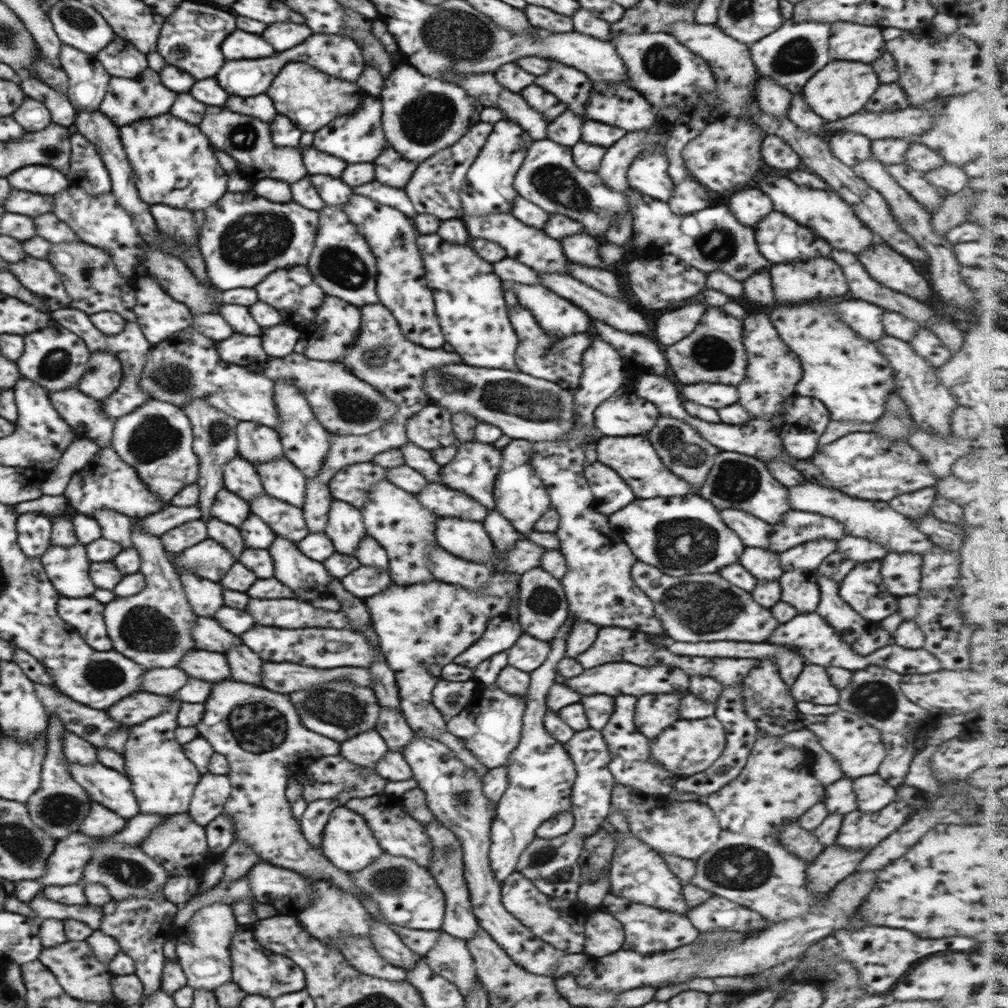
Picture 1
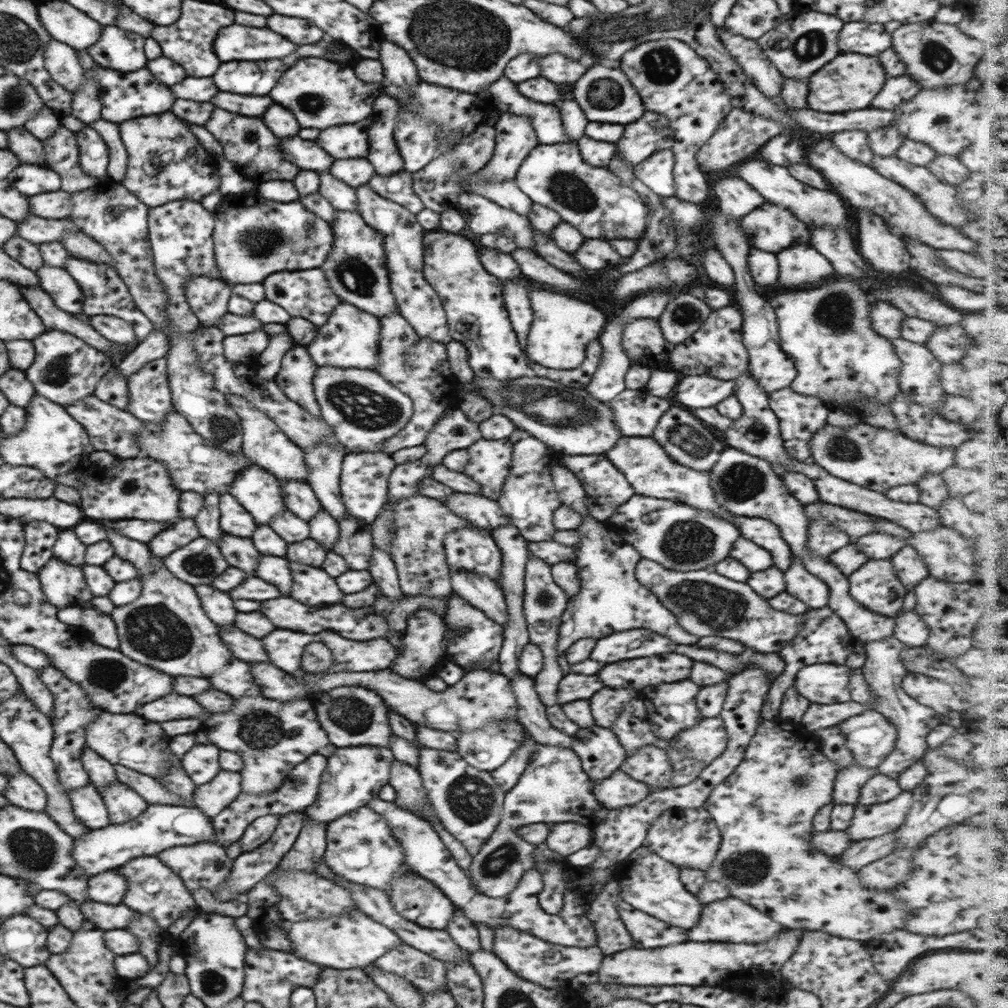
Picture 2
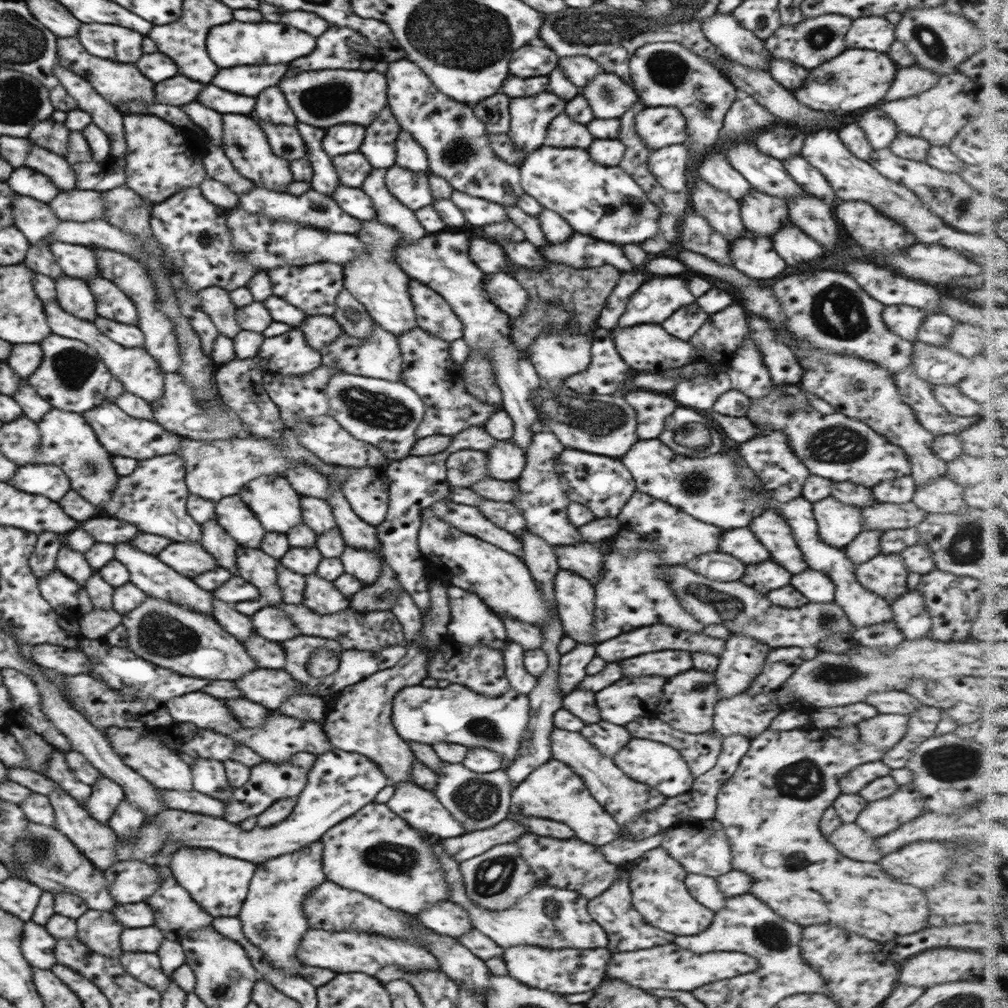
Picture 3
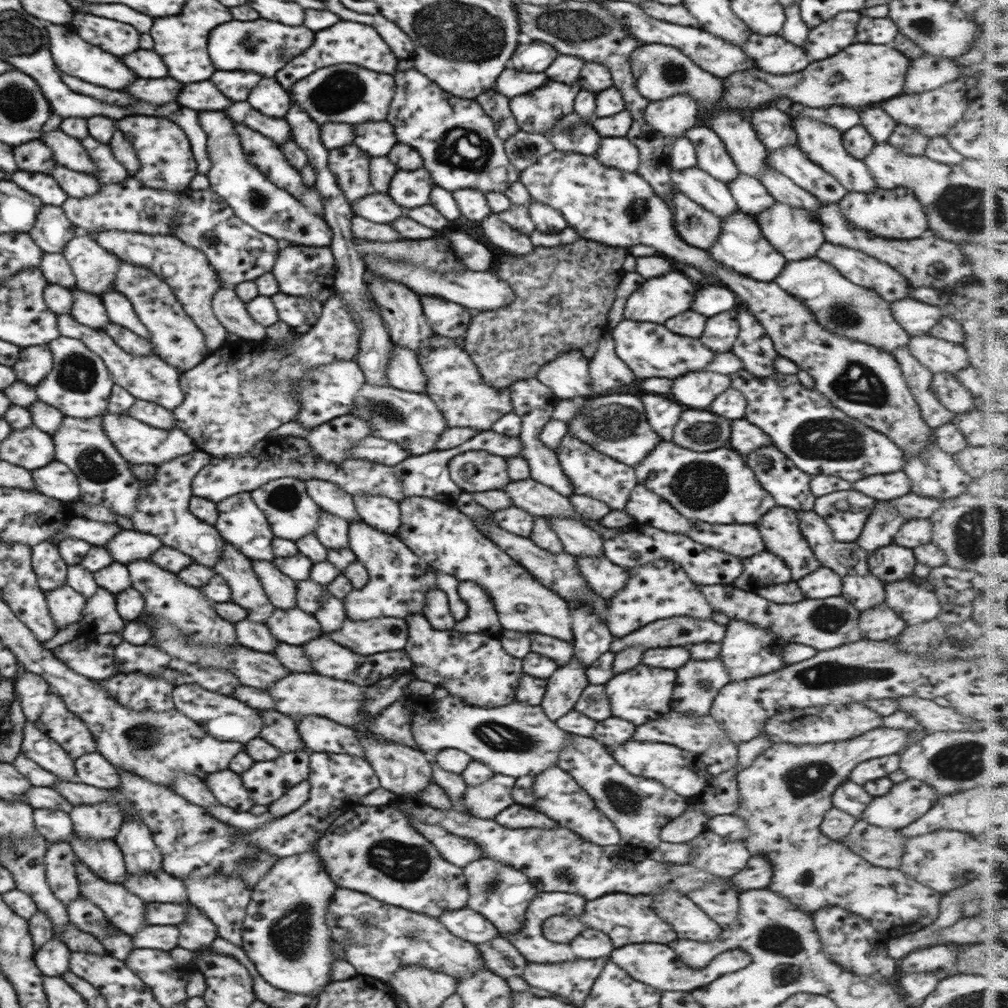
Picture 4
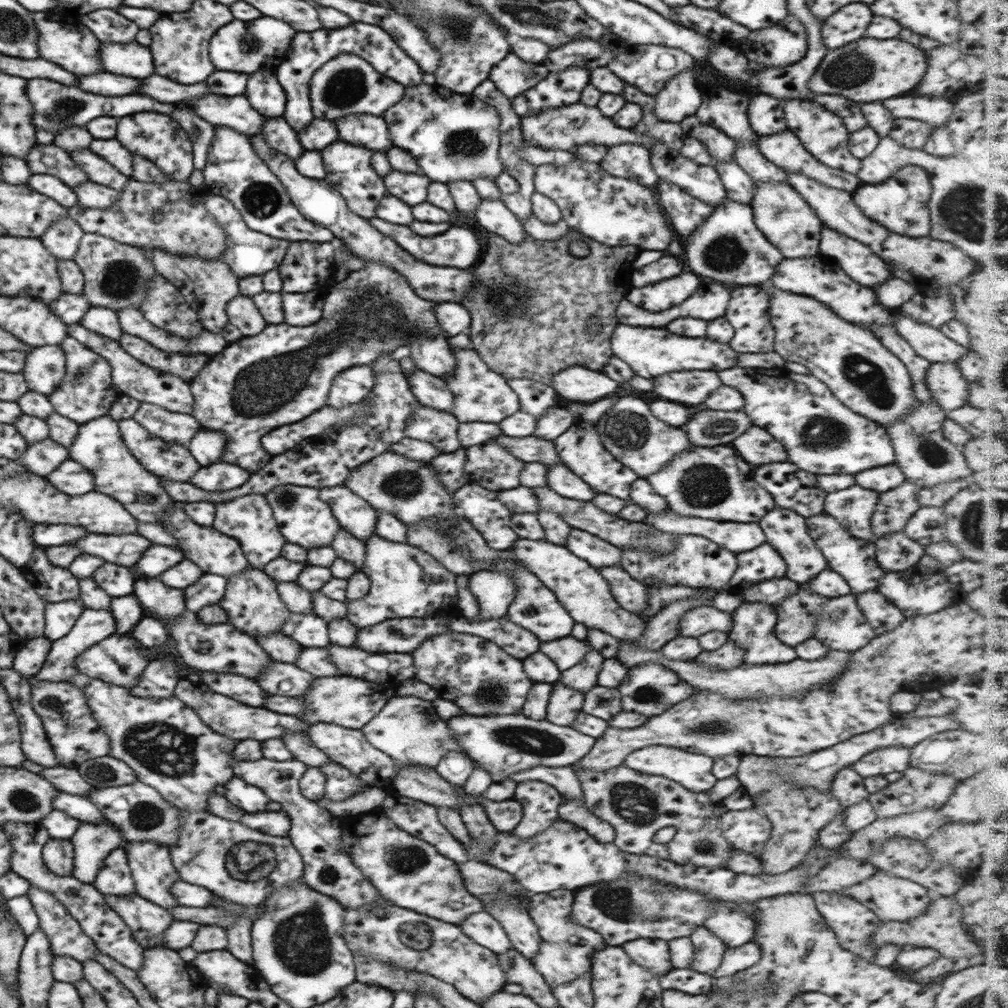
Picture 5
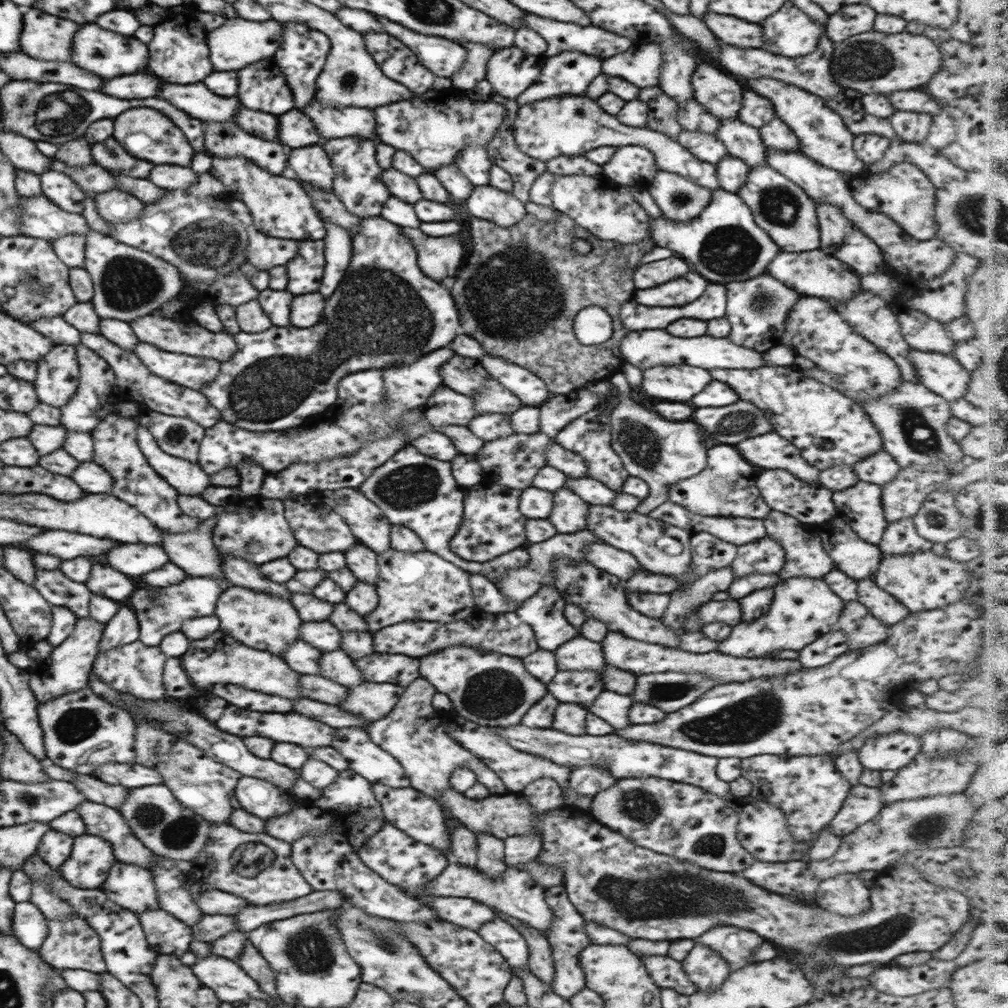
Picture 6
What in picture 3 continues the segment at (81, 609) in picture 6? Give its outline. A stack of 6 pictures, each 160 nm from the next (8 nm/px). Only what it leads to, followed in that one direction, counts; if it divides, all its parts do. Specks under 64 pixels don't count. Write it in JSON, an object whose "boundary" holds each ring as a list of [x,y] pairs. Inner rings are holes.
{"boundary":[[[42,531],[37,534],[38,540],[29,558],[29,567],[39,579],[57,568],[57,554],[61,547],[58,533]]]}

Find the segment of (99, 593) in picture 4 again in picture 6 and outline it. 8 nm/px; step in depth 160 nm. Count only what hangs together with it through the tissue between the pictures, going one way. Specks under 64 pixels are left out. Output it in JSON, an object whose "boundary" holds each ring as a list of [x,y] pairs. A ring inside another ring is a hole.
{"boundary":[[[91,617],[77,620],[76,628],[64,640],[64,643],[54,647],[48,659],[42,660],[41,663],[31,669],[32,675],[29,680],[29,687],[39,703],[47,703],[47,700],[52,700],[67,692],[76,692],[89,686],[89,674],[94,660],[99,654],[100,638],[104,628],[104,624],[96,622]]]}

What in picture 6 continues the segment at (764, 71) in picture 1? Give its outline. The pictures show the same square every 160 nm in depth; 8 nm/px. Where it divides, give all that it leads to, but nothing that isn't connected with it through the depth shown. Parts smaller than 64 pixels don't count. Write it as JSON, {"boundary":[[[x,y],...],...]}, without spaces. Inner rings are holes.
{"boundary":[[[865,3],[851,4],[829,15],[825,35],[833,42],[843,40],[872,30],[876,12]]]}

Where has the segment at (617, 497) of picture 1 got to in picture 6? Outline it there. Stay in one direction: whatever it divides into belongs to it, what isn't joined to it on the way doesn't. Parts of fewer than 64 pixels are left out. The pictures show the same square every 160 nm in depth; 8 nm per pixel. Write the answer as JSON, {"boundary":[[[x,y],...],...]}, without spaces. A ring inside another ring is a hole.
{"boundary":[[[597,407],[590,412],[583,414],[567,424],[553,440],[556,444],[562,446],[570,452],[579,454],[586,463],[587,476],[603,482],[608,488],[620,493],[624,481],[629,477],[628,471],[624,468],[621,458],[611,447],[609,424],[609,414],[606,413],[605,407]]]}

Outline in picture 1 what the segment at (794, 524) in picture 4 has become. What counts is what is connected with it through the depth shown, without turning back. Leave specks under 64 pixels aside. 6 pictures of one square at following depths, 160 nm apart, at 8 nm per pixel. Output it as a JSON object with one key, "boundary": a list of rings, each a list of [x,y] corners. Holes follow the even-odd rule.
{"boundary":[[[724,509],[719,511],[719,515],[746,546],[764,548],[769,545],[769,536],[773,530],[770,523],[743,510]]]}

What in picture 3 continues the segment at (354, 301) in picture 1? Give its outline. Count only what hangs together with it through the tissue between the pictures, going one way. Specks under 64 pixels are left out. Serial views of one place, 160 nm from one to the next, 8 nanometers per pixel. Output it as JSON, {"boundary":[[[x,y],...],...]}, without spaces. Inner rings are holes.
{"boundary":[[[376,220],[361,221],[361,225],[362,230],[355,236],[366,248],[355,259],[343,264],[343,288],[347,288],[367,308],[374,322],[384,330],[396,336],[403,335],[418,326],[414,305],[407,291],[410,278],[393,258],[393,249],[401,242],[402,235],[400,231]]]}

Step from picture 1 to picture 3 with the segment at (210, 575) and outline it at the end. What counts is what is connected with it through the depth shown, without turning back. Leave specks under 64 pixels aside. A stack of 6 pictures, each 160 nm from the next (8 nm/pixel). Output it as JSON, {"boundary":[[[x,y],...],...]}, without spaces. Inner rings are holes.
{"boundary":[[[172,543],[157,556],[178,574],[196,578],[218,567],[216,559],[200,543]]]}

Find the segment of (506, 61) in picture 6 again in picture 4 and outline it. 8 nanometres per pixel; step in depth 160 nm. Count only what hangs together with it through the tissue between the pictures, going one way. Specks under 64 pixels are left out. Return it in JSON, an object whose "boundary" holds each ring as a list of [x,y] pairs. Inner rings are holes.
{"boundary":[[[505,68],[497,78],[495,89],[500,95],[512,99],[534,91],[548,79],[544,72],[524,72],[515,68]]]}

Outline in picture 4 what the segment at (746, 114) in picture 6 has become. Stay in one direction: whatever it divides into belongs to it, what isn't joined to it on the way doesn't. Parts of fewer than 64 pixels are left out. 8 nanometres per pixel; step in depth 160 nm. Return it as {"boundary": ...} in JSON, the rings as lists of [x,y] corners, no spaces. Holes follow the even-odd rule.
{"boundary":[[[774,104],[756,109],[750,114],[752,127],[767,151],[797,145],[793,117],[778,111]]]}

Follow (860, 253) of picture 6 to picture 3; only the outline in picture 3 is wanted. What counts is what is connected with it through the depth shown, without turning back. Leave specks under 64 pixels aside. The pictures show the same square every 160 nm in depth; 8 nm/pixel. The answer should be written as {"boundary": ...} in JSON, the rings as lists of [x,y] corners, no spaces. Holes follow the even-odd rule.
{"boundary":[[[848,262],[844,273],[852,278],[872,297],[874,300],[882,303],[885,307],[906,305],[919,308],[928,315],[941,313],[941,297],[932,285],[908,279],[900,275],[894,276],[894,272],[878,268],[868,262]]]}

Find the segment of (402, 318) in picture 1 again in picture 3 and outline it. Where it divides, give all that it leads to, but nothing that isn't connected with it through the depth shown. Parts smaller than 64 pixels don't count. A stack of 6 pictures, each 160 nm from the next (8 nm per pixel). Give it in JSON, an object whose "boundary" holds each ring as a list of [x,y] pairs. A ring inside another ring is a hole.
{"boundary":[[[373,169],[361,186],[376,209],[375,220],[400,231],[402,243],[421,240],[428,233],[416,218],[415,211],[404,206],[387,189],[386,172],[388,172],[388,169]],[[416,279],[409,280],[407,291],[414,305],[418,327],[428,332],[428,334],[441,338],[449,343],[462,338],[463,324],[452,310],[452,307],[447,303],[447,300],[443,296],[440,296],[440,293]]]}

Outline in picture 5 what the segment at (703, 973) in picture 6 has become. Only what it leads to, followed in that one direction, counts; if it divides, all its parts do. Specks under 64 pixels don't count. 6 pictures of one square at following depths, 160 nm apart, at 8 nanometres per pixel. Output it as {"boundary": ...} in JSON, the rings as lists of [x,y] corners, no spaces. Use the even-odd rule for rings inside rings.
{"boundary":[[[703,924],[692,931],[689,939],[693,942],[695,948],[692,969],[713,976],[727,949],[726,944]]]}

